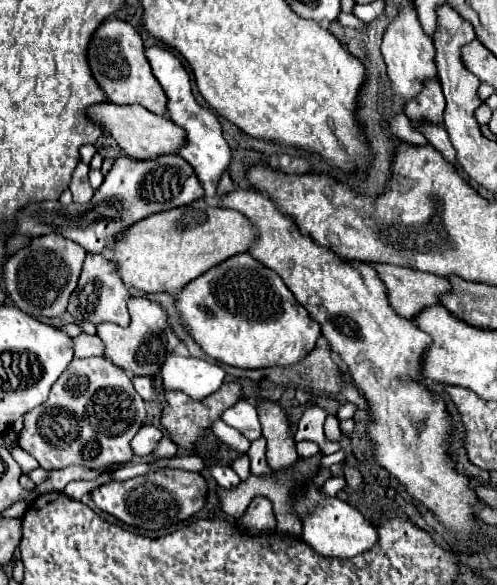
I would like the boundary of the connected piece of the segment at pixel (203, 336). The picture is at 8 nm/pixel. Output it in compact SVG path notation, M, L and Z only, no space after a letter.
M248 252L232 256L192 280L176 296L178 310L198 346L234 368L292 366L304 360L322 336L316 320L298 304L282 278Z

